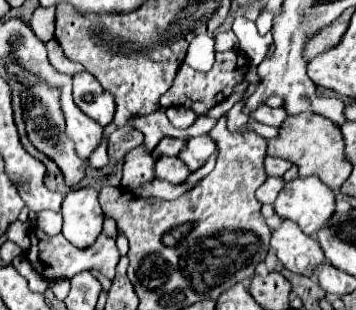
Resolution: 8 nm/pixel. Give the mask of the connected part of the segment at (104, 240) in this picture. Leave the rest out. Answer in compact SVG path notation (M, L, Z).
M39 230L35 232L35 238L37 238L37 256L39 256L39 262L35 262L35 244L31 246L31 250L27 252L27 258L31 262L31 266L47 280L55 280L55 278L71 278L83 270L91 270L91 268L97 268L101 270L109 280L113 280L115 276L115 266L119 262L119 250L115 246L115 240L113 238L107 238L107 236L99 236L99 240L91 246L91 248L75 248L71 246L63 234L57 234L55 238L53 236L45 236L45 234L39 234Z

